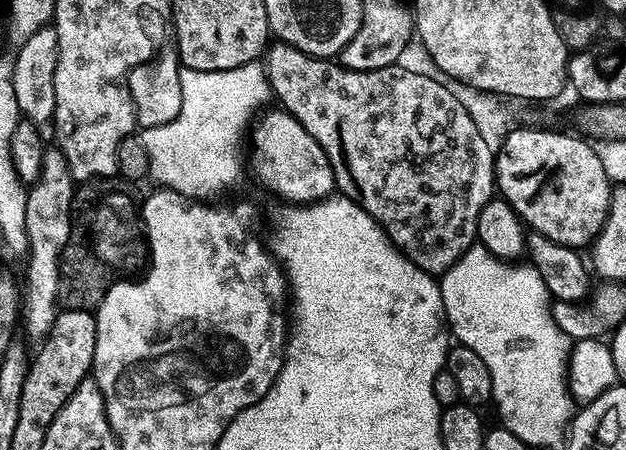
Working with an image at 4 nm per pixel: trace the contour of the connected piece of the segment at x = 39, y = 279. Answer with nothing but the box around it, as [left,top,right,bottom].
[22,147,72,339]

